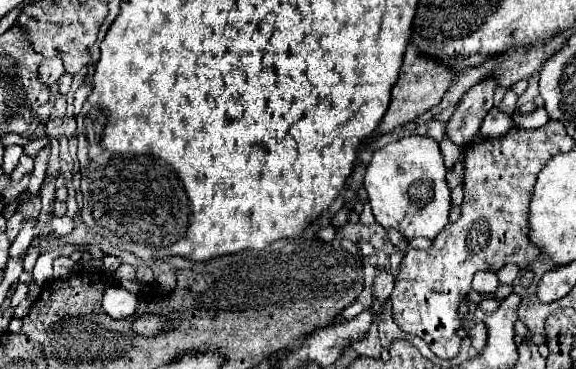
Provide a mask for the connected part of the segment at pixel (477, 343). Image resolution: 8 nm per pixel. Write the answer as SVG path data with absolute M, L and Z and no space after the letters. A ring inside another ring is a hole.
M477 323L469 333L469 337L472 337L471 343L478 352L481 352L487 343L487 330L483 328L485 328L483 323Z

